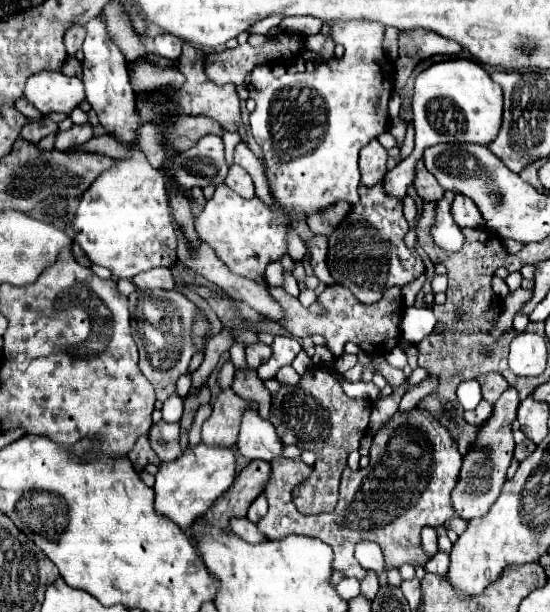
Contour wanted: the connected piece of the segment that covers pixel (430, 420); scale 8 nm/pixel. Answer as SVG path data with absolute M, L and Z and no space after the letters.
M412 408L408 412L398 410L394 414L394 418L390 418L390 422L386 422L386 426L378 432L378 436L374 436L372 462L368 464L368 468L362 468L362 470L346 468L342 472L340 500L338 500L336 510L330 514L316 514L316 516L300 514L292 502L292 490L298 484L308 480L308 476L312 474L312 468L306 466L302 462L302 458L284 458L284 456L274 458L274 462L270 462L270 464L272 464L272 476L270 476L270 482L266 484L266 490L264 490L270 508L268 508L268 514L264 518L260 518L260 522L256 524L258 530L268 540L278 540L288 534L322 538L334 550L334 564L332 564L334 570L342 570L344 576L352 576L352 578L362 580L366 570L354 558L354 548L360 540L376 542L384 552L386 566L400 568L404 562L424 566L428 562L428 558L420 550L420 530L424 526L442 526L448 518L454 516L454 510L450 504L450 492L452 492L458 472L460 472L462 454L458 452L458 444L454 442L450 432L428 410L420 410L420 408Z

